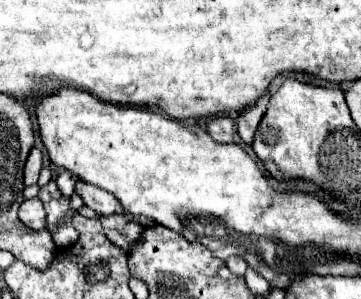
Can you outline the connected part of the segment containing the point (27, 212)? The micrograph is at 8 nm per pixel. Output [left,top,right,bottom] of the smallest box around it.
[18,198,46,230]

